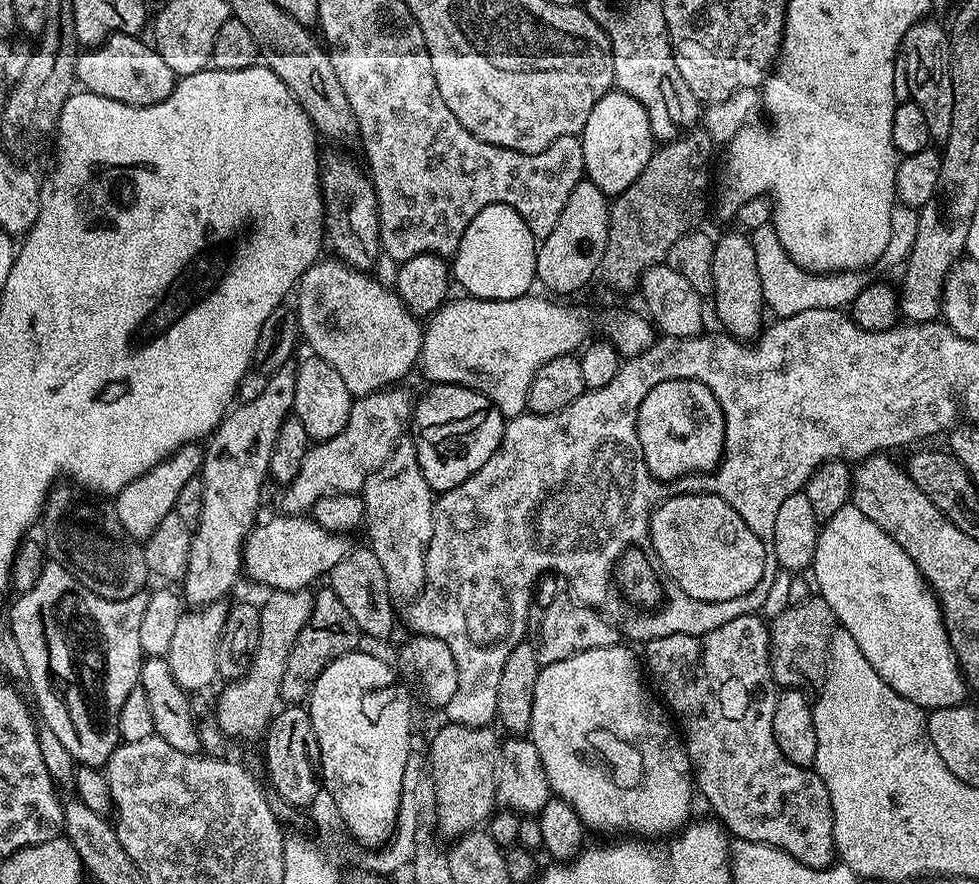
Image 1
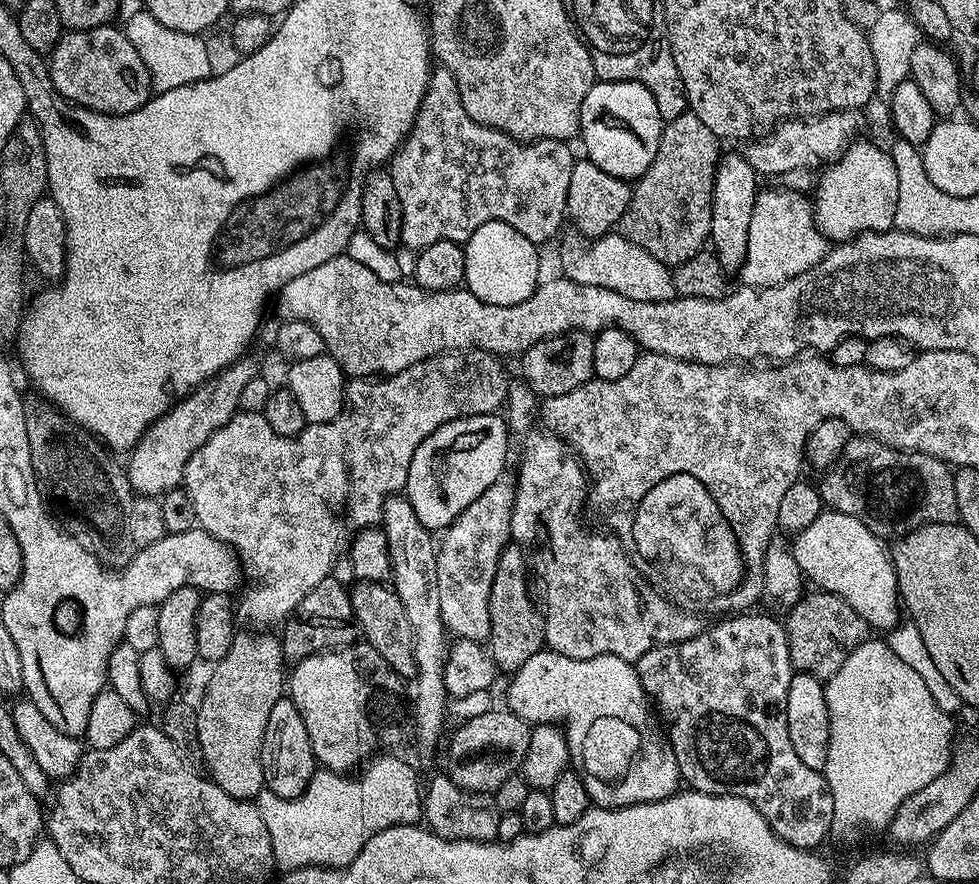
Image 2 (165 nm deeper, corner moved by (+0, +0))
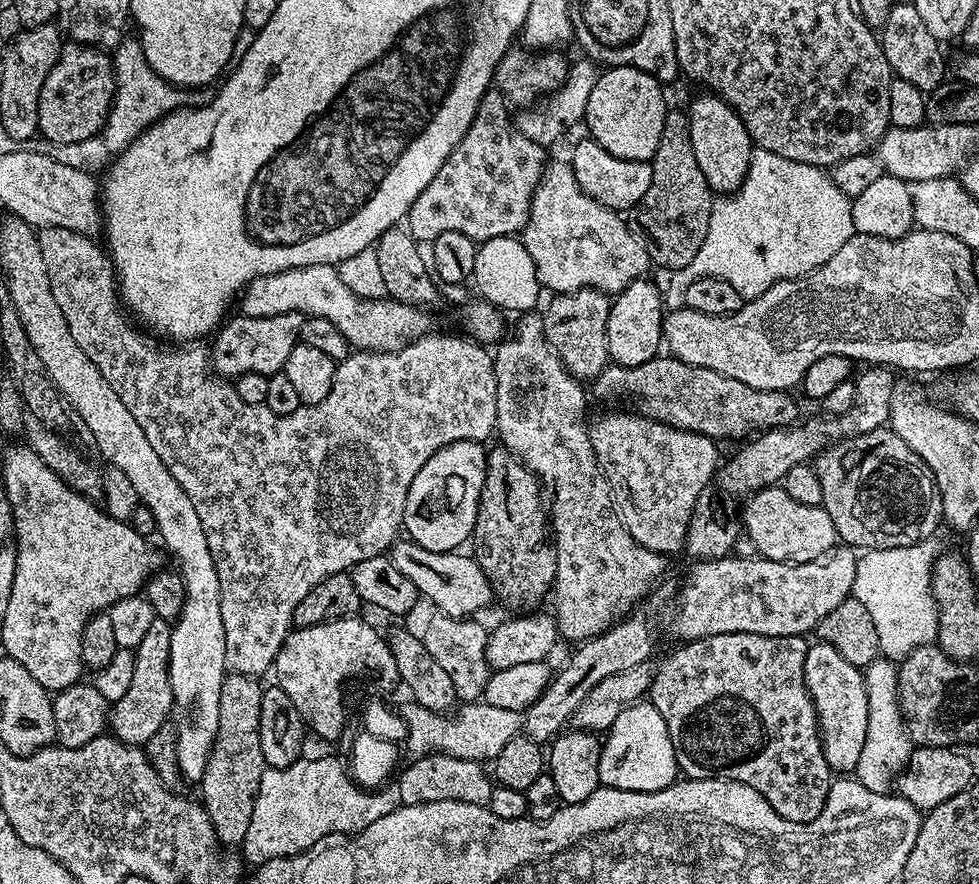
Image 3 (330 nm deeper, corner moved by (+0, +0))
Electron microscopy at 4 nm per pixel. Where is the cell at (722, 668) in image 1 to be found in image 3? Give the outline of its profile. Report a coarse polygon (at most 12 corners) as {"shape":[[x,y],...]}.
{"shape":[[714,634],[655,669],[677,769],[822,814],[804,636]]}

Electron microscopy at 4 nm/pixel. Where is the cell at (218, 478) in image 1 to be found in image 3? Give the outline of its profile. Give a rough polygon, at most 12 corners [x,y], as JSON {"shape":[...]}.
{"shape":[[150,622],[111,735],[142,746],[169,723],[172,624]]}

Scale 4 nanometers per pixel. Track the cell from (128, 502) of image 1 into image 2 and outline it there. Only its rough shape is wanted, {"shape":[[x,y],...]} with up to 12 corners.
{"shape":[[238,359],[209,376],[130,450],[133,493],[183,485],[186,462],[236,415],[257,376]]}

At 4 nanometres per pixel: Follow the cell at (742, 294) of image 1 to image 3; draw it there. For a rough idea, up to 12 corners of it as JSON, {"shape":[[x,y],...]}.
{"shape":[[722,97],[686,108],[690,146],[713,193],[746,178],[754,145]]}

